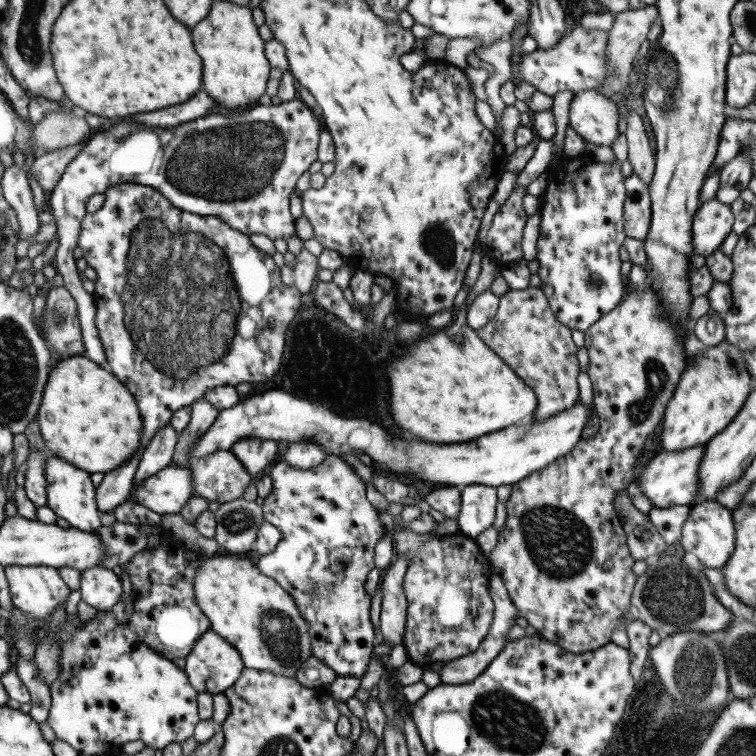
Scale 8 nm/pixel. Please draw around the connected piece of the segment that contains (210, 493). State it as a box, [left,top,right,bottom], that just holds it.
[188,450,252,505]

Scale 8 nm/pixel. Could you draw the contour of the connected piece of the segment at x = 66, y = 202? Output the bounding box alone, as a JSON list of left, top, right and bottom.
[47,99,323,370]

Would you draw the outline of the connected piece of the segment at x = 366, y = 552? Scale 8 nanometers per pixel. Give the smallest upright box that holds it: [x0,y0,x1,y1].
[255,455,385,678]

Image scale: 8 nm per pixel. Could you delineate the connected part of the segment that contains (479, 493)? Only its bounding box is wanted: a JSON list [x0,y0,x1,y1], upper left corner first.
[456,484,496,539]

